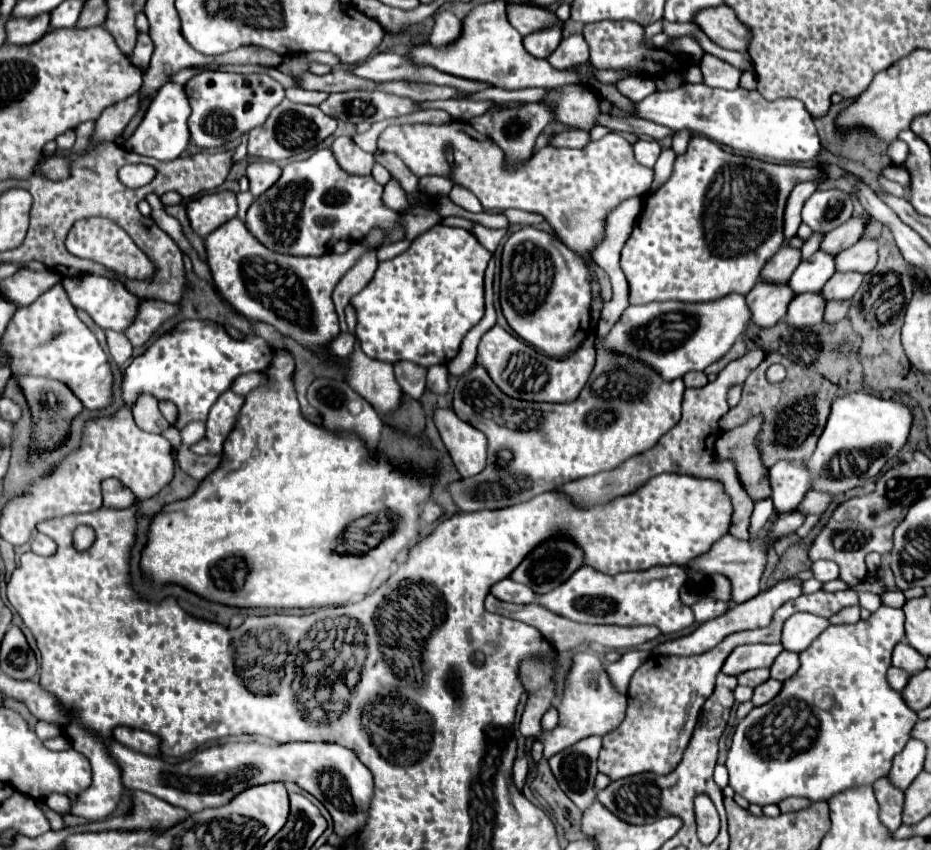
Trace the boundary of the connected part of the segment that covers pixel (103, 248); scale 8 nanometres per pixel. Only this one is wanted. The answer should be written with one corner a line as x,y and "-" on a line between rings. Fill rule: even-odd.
87,218
75,222
73,230
67,234
65,244
71,254
77,254
79,258
91,258
127,278
149,278
155,272
151,260
133,244
127,233
106,218

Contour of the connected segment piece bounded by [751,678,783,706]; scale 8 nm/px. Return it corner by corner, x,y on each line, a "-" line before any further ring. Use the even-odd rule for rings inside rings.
769,678
767,682
763,682
761,686
757,686
755,690
753,690
753,698
751,698
751,702
755,704
755,706
761,706
761,704
767,704
769,700
773,700
775,696
777,696
777,692
781,690
781,682
779,680
773,680
773,678

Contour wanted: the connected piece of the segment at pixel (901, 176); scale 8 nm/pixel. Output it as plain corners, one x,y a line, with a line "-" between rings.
890,164
881,170
881,174
890,180
899,182
909,190
910,176
904,166

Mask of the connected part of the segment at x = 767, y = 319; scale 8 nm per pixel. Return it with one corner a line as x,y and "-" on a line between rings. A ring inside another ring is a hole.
757,282
753,290
747,294
747,306
751,310
751,322
759,328
775,326
787,312
789,302
793,300
793,292
787,284
771,286
767,282

